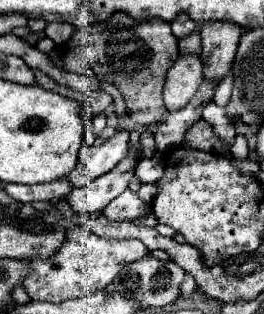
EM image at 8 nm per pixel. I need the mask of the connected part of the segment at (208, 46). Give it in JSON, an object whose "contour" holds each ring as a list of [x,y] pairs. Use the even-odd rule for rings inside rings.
{"contour":[[[214,20],[202,24],[200,36],[202,36],[204,78],[222,80],[228,74],[242,32],[244,30],[238,24],[226,20]]]}

